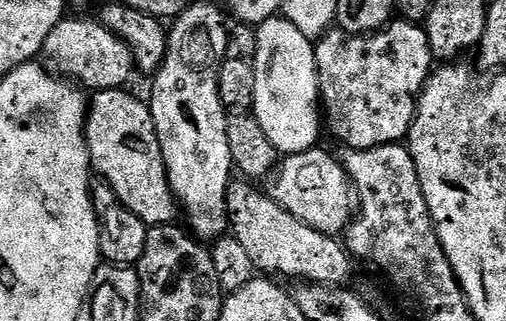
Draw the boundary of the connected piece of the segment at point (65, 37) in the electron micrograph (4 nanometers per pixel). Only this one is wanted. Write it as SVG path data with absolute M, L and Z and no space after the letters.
M81 17L75 18L74 21L69 20L61 20L55 31L47 35L47 43L43 50L43 57L46 57L44 60L60 76L89 91L128 86L129 76L134 76L135 66L127 43L120 41L100 20L84 21Z

